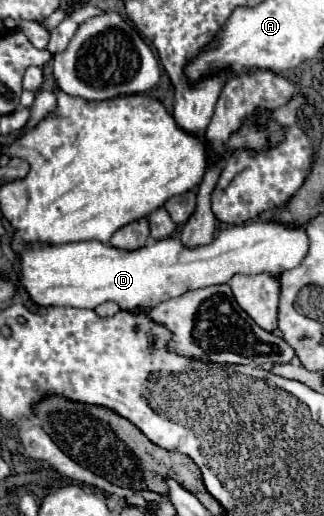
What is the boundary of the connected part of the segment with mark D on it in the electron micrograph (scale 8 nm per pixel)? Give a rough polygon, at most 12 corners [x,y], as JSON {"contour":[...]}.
{"contour":[[277,222],[125,252],[99,240],[19,254],[37,306],[151,308],[235,274],[295,268]]}

